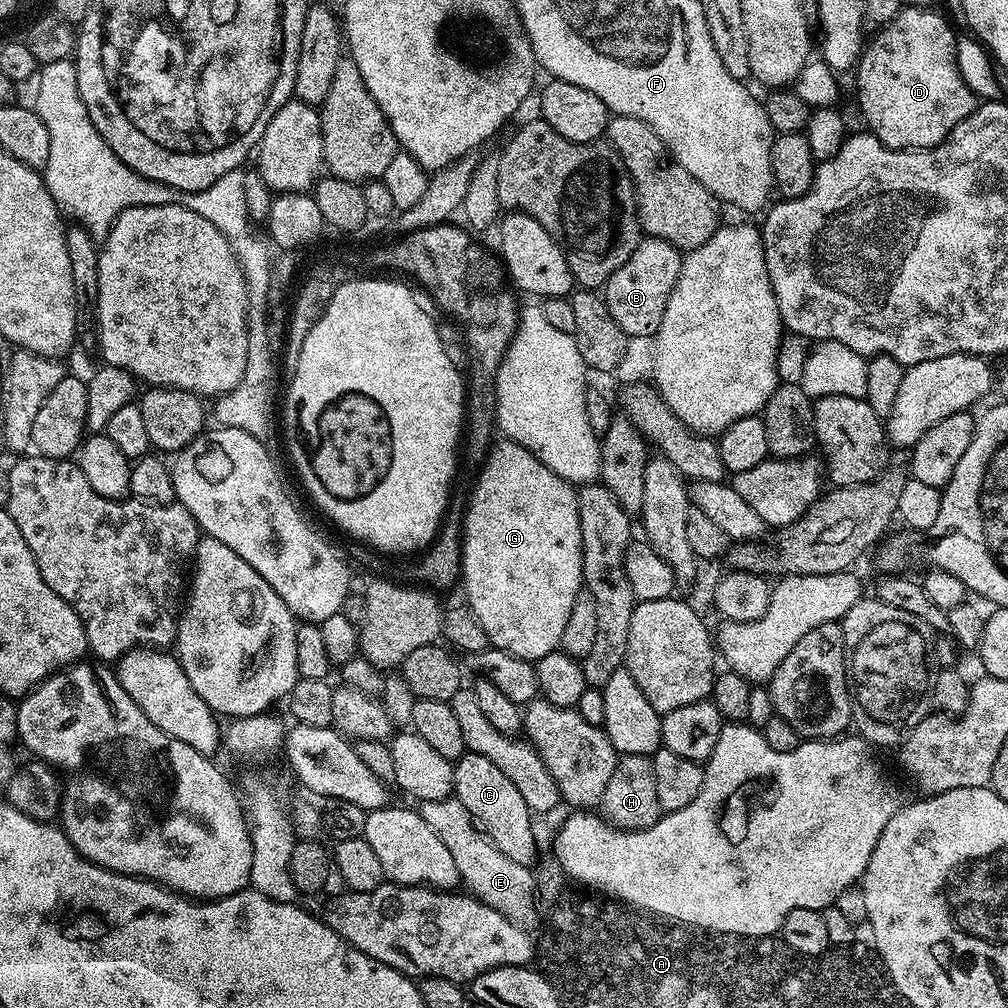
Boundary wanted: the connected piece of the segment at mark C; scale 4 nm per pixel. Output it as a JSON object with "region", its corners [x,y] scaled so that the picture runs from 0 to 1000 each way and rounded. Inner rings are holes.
{"region":[[[461,745],[460,749],[451,755],[448,767],[448,785],[452,793],[458,796],[458,800],[462,800],[476,824],[486,835],[490,835],[490,839],[494,839],[494,843],[506,839],[514,841],[516,847],[516,833],[512,833],[512,829],[516,831],[520,819],[520,806],[524,801],[514,780],[510,780],[510,776],[506,776],[506,772],[502,772],[502,768],[498,768],[498,764],[490,760],[490,756],[486,756],[486,752],[478,752],[478,748],[466,745]]]}

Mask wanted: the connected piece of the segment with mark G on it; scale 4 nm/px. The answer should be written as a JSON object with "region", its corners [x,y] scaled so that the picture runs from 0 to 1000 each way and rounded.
{"region":[[[509,437],[497,438],[489,439],[484,455],[475,465],[476,473],[458,511],[458,584],[464,590],[463,602],[478,617],[478,625],[482,625],[485,640],[531,657],[555,644],[565,601],[569,601],[569,593],[579,578],[574,496],[572,485],[534,458],[530,450]]]}

